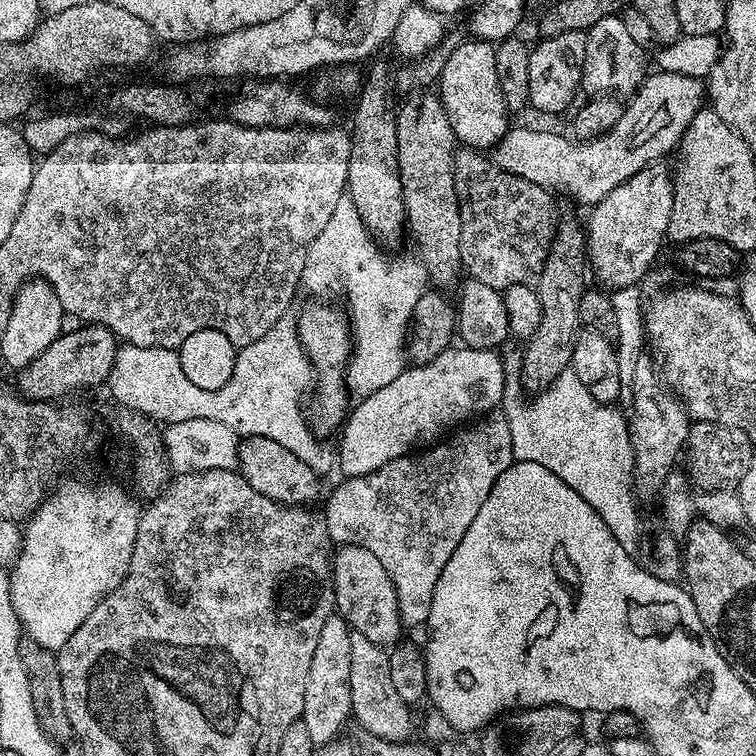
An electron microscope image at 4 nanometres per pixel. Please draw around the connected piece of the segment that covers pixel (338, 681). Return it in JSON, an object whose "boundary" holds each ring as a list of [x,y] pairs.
{"boundary":[[[333,614],[322,626],[314,659],[310,662],[310,678],[306,678],[306,702],[302,717],[310,738],[317,744],[328,744],[337,739],[344,723],[352,716],[350,698],[350,629],[342,617]]]}

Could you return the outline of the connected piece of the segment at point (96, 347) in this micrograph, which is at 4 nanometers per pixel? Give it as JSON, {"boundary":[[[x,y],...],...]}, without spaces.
{"boundary":[[[91,322],[85,323],[83,326],[76,326],[71,330],[65,331],[54,342],[50,342],[50,346],[46,346],[46,350],[42,350],[42,354],[38,354],[38,358],[34,358],[34,362],[27,364],[25,368],[19,369],[15,387],[21,396],[28,400],[46,400],[49,402],[59,401],[59,396],[68,396],[71,392],[80,392],[83,388],[96,388],[105,383],[110,374],[110,370],[114,366],[114,358],[118,347],[118,337],[109,330],[103,328],[101,324]]]}

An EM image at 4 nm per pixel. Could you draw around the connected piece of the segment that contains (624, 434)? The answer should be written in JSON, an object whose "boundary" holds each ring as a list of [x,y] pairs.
{"boundary":[[[570,370],[563,372],[550,387],[533,395],[536,397],[532,401],[524,400],[523,391],[525,389],[522,387],[519,371],[506,371],[502,415],[510,426],[513,457],[516,460],[538,462],[538,466],[554,470],[554,474],[558,474],[558,478],[562,478],[562,482],[566,482],[570,490],[578,490],[578,494],[582,494],[582,498],[586,498],[586,502],[594,506],[602,522],[610,526],[614,538],[618,538],[624,548],[635,549],[635,544],[640,540],[640,508],[636,505],[638,493],[634,450],[625,413],[619,407],[595,400],[590,390],[586,390],[586,386],[578,382],[578,374]]]}

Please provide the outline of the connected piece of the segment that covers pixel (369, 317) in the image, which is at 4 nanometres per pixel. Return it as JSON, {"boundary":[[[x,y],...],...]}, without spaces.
{"boundary":[[[346,194],[341,196],[334,214],[330,214],[330,222],[326,222],[322,234],[314,238],[306,254],[306,266],[302,281],[303,291],[308,291],[312,298],[328,298],[328,295],[344,295],[348,299],[346,312],[352,326],[352,356],[348,360],[346,387],[353,397],[363,398],[374,394],[376,390],[387,386],[400,372],[406,368],[406,345],[412,327],[414,306],[418,306],[418,298],[426,291],[424,266],[415,255],[396,256],[388,260],[388,256],[377,241],[368,233],[362,222],[354,202]]]}

